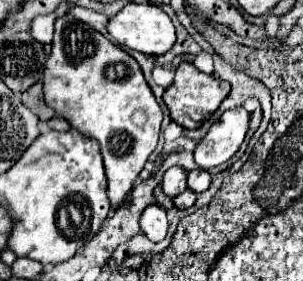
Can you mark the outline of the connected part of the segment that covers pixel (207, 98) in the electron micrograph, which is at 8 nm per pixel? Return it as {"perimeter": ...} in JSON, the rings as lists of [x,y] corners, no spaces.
{"perimeter":[[[180,63],[176,67],[176,77],[172,85],[166,89],[162,99],[170,111],[172,121],[176,121],[184,129],[198,129],[220,107],[220,103],[228,97],[228,93],[230,93],[230,83],[220,81],[214,75],[200,73],[192,63]]]}

